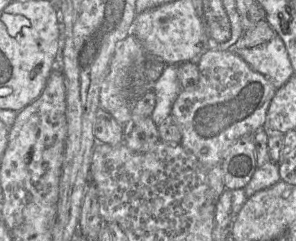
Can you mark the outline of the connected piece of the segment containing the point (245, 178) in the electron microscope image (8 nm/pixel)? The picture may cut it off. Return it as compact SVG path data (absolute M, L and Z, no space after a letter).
M244 135L236 140L220 166L226 189L244 189L257 169L253 135Z

